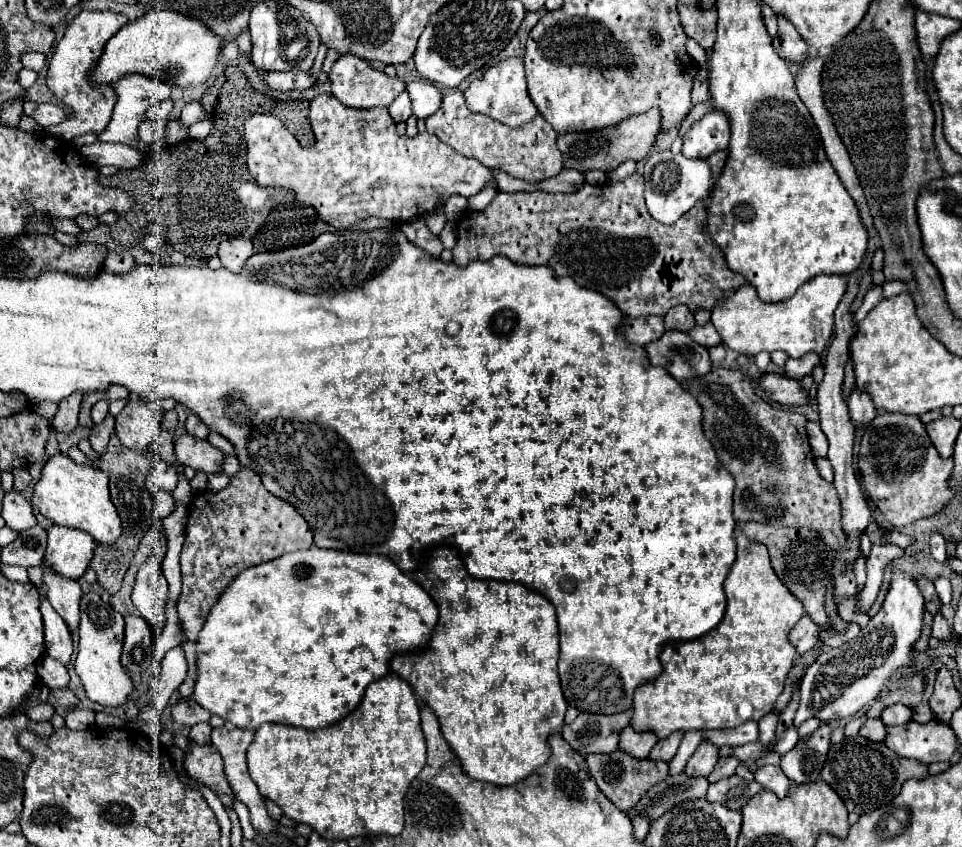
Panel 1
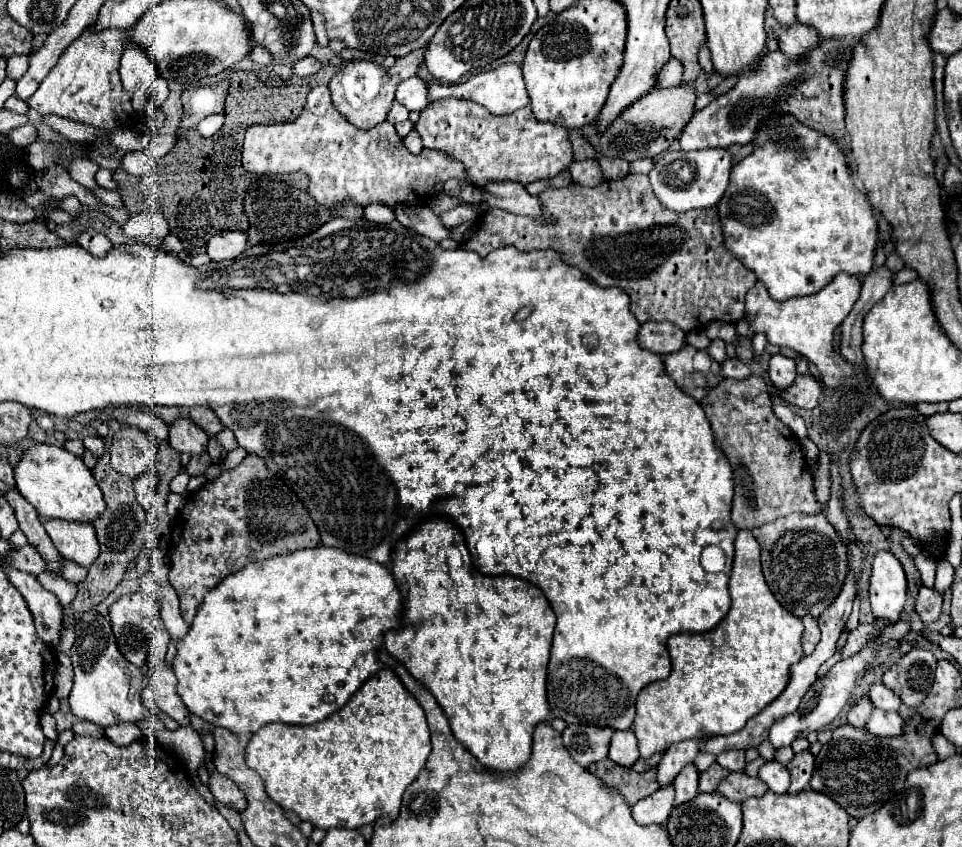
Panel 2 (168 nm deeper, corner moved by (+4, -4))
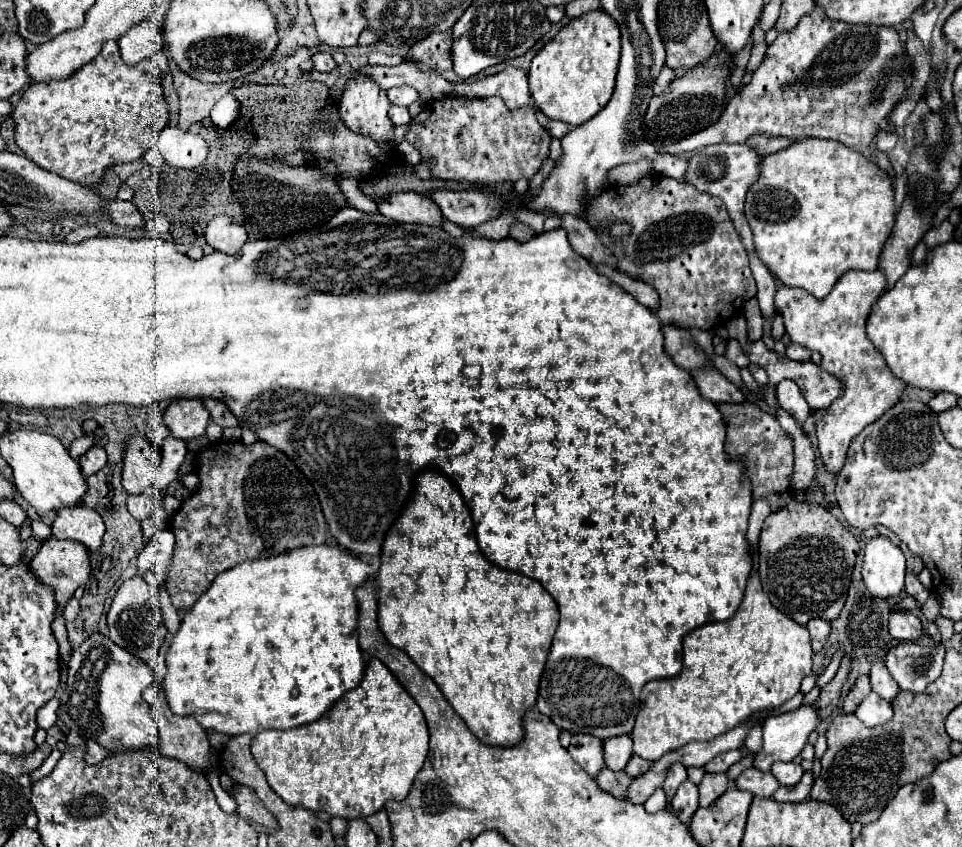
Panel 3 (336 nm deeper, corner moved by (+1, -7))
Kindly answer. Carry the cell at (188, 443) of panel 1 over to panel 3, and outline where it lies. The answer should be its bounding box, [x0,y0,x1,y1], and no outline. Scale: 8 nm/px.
[163,398,209,440]

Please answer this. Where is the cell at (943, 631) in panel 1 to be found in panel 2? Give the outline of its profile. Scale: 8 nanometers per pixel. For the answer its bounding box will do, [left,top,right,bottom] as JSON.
[916,587,944,625]

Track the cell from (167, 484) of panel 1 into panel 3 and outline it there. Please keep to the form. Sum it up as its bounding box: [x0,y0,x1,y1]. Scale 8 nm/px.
[127,494,149,522]

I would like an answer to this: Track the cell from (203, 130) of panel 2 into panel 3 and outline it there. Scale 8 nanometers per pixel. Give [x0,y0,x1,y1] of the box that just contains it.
[211,94,241,128]

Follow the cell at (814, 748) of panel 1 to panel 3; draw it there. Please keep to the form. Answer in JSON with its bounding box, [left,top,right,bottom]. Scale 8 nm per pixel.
[773,772,813,802]

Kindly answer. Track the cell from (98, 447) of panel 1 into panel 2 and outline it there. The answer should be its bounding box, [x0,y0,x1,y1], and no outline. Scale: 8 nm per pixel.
[84,435,104,467]

